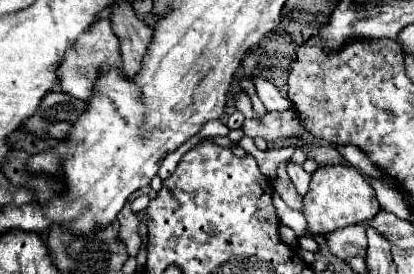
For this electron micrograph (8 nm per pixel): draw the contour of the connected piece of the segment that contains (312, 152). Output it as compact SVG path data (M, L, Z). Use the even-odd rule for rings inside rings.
M328 144L328 146L318 146L318 148L304 148L306 150L306 154L308 154L308 158L314 158L320 166L326 166L326 164L346 164L346 160L340 156L340 152L332 146L332 144Z

